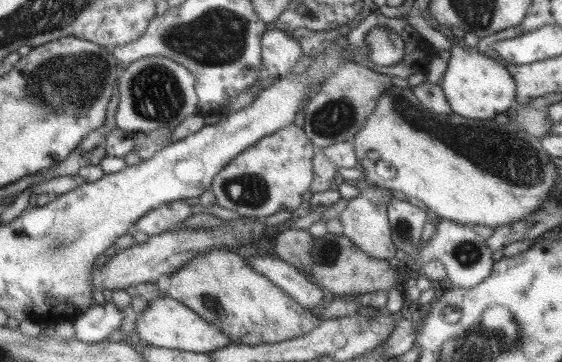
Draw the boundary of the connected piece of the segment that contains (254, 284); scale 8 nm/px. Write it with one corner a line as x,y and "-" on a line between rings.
211,249
208,253
199,253
178,271
169,275
170,284
164,293
172,299
185,305
190,311
196,312
198,317
225,333
230,344
260,345
272,344
288,339
300,337
314,329
320,322
319,317
312,315
309,308
302,307
289,295
286,295
269,279
260,275
248,265
244,258
238,256
233,249

